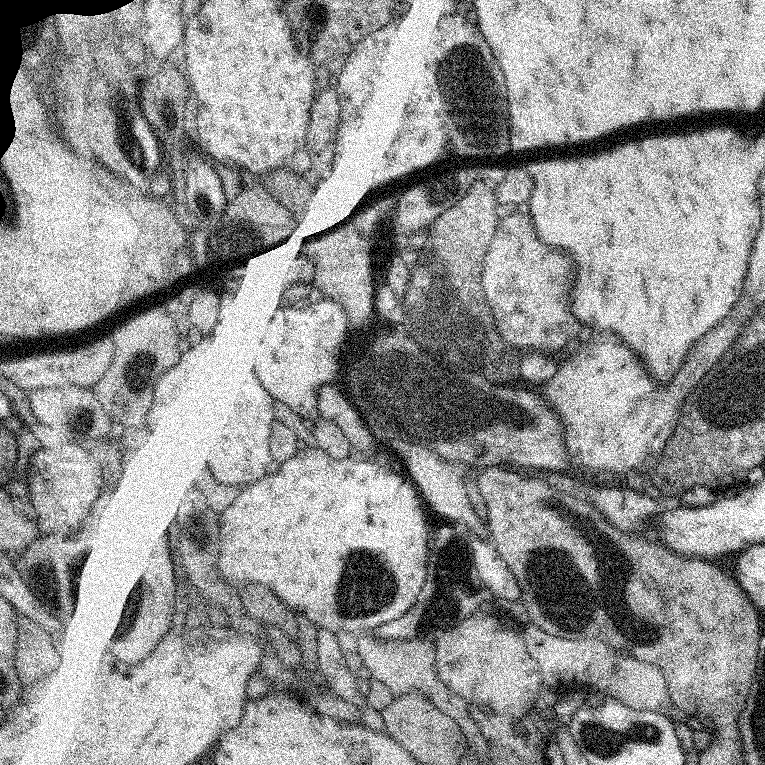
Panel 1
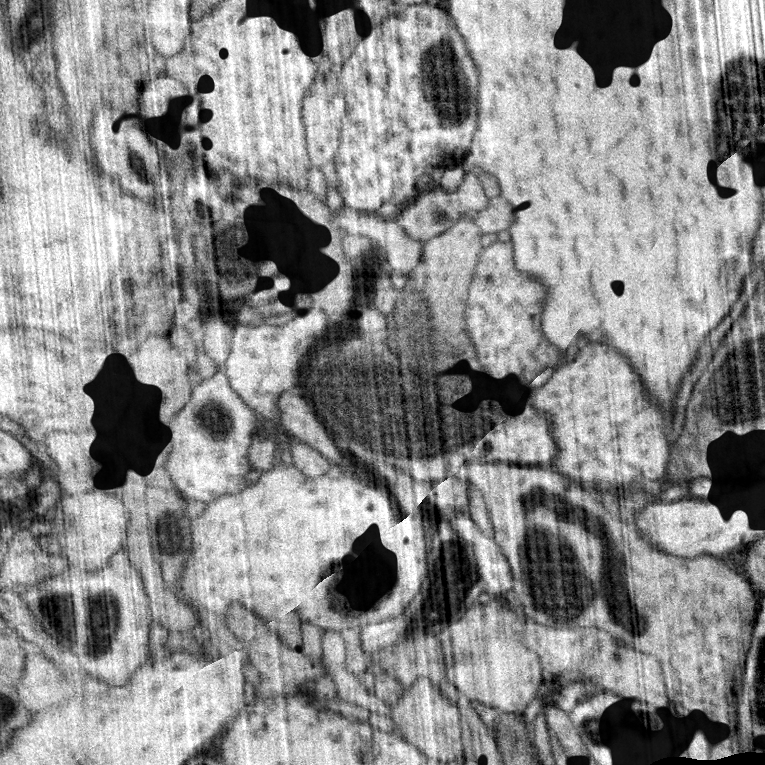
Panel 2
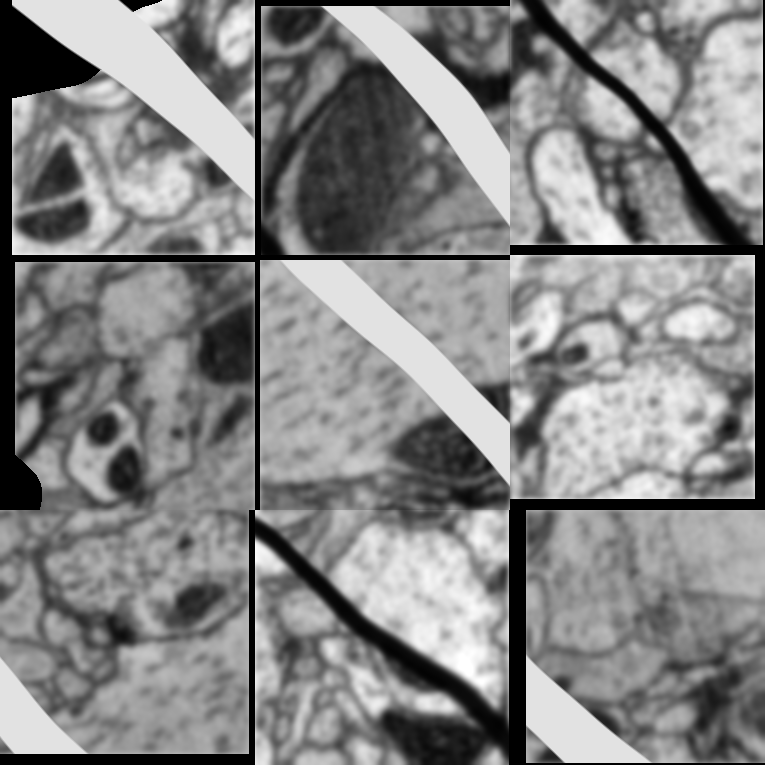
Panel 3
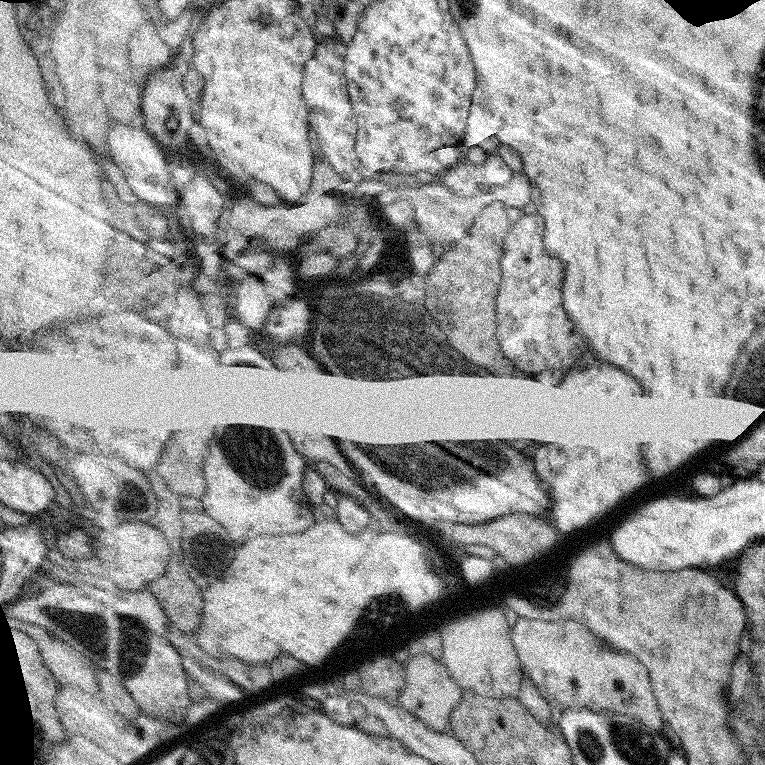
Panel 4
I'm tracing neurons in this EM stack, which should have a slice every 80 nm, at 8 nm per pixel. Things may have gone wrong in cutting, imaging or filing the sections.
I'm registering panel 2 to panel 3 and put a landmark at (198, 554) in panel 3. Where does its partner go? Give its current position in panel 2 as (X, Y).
(400, 69)

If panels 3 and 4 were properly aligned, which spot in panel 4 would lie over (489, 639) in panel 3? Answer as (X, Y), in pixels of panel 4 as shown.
(354, 530)

